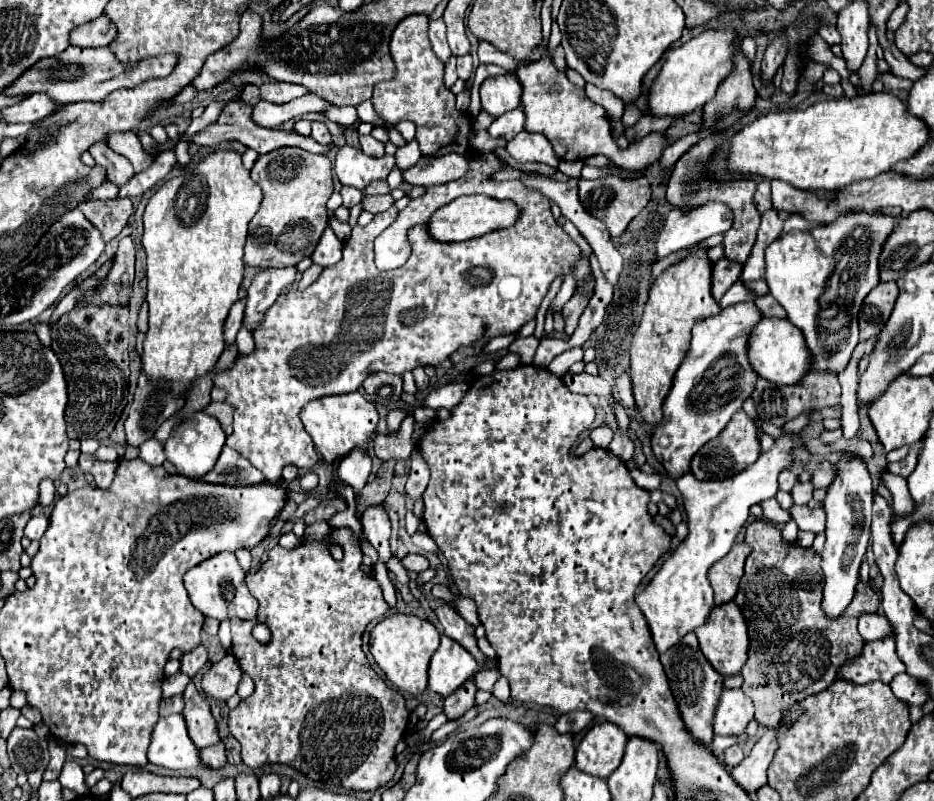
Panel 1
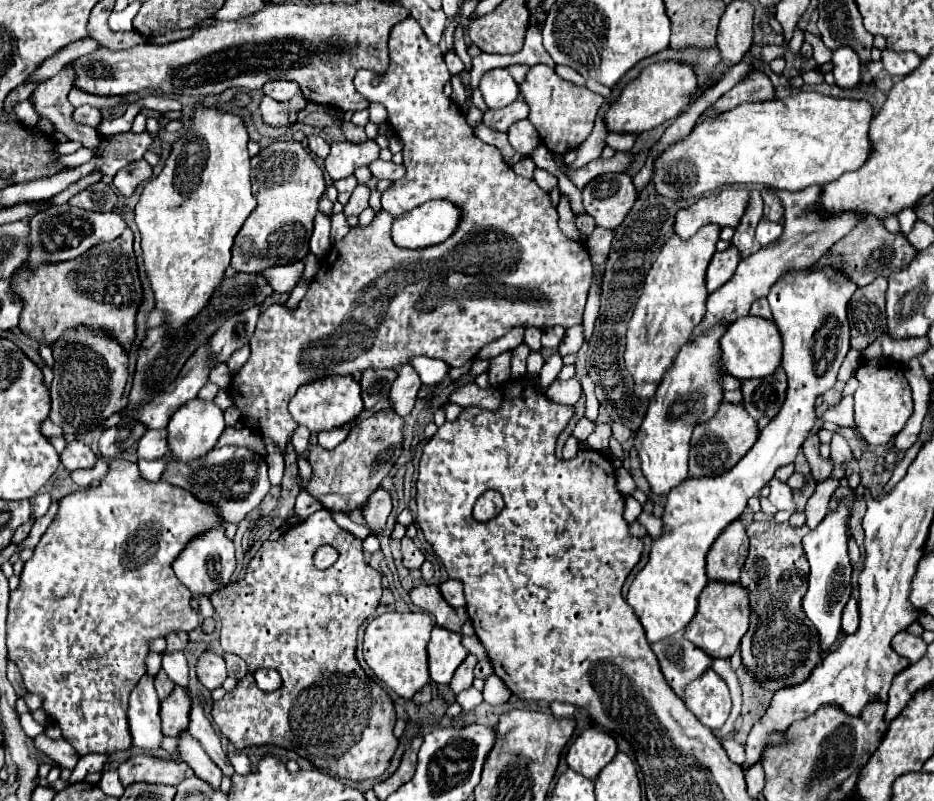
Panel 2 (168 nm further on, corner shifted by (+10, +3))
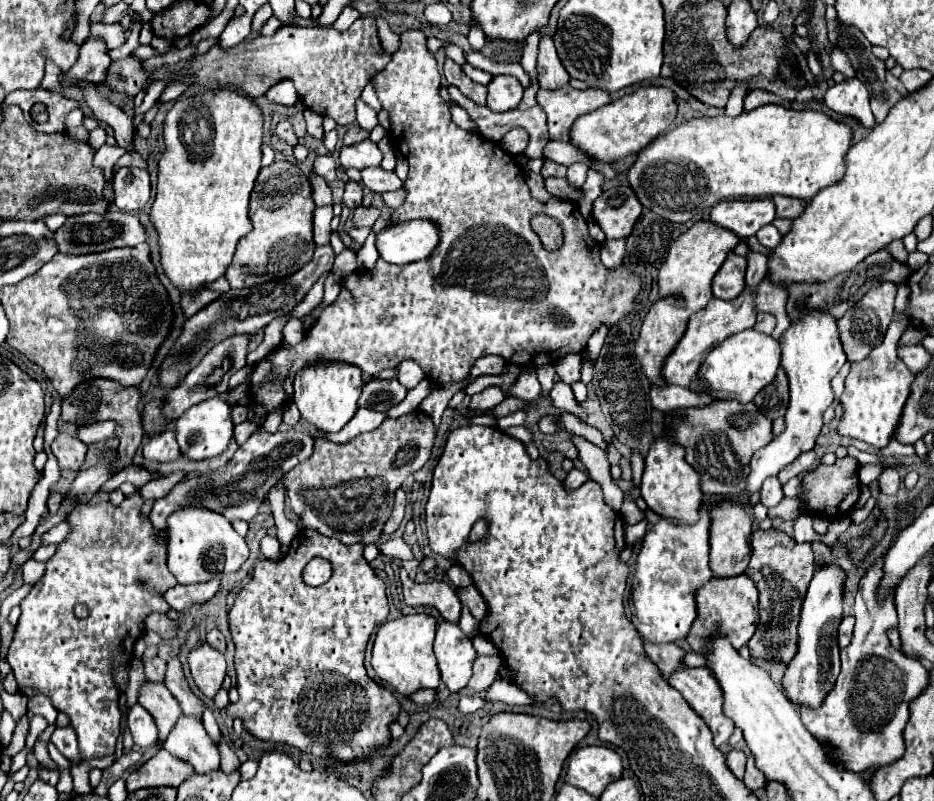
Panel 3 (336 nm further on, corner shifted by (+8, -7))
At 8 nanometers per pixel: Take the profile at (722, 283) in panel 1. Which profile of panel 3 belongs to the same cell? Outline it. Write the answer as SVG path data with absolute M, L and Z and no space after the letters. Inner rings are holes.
M731 252L713 278L713 296L721 300L737 298L745 288L745 270L747 260Z

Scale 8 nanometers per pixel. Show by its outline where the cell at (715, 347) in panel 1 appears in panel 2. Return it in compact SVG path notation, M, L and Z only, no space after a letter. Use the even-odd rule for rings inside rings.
M727 326L713 330L713 334L701 334L689 340L677 352L671 368L665 372L655 398L649 402L641 428L635 434L635 448L641 458L641 470L651 486L653 494L669 494L669 490L681 484L687 474L689 440L697 424L709 422L723 402L723 362L719 354L719 342Z

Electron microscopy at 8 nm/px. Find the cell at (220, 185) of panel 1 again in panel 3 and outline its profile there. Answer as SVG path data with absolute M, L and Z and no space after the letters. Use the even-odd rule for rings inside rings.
M233 90L187 94L167 112L163 120L163 140L165 152L159 160L157 196L151 208L151 220L159 232L161 262L167 276L181 292L191 292L203 288L203 282L213 282L225 274L237 242L251 230L247 208L249 194L261 170L263 112L251 98Z

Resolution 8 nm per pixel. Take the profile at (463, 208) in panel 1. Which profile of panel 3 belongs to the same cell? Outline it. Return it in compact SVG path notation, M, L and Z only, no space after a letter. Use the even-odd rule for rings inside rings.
M411 220L391 224L377 232L377 252L389 264L417 262L435 250L439 244L439 228L429 220Z

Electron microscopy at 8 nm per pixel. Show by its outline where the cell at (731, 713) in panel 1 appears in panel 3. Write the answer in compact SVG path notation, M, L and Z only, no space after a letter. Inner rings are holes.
M679 668L667 678L667 682L683 694L687 704L711 728L713 744L725 744L735 726L723 714L723 692L719 690L715 676L707 668Z

